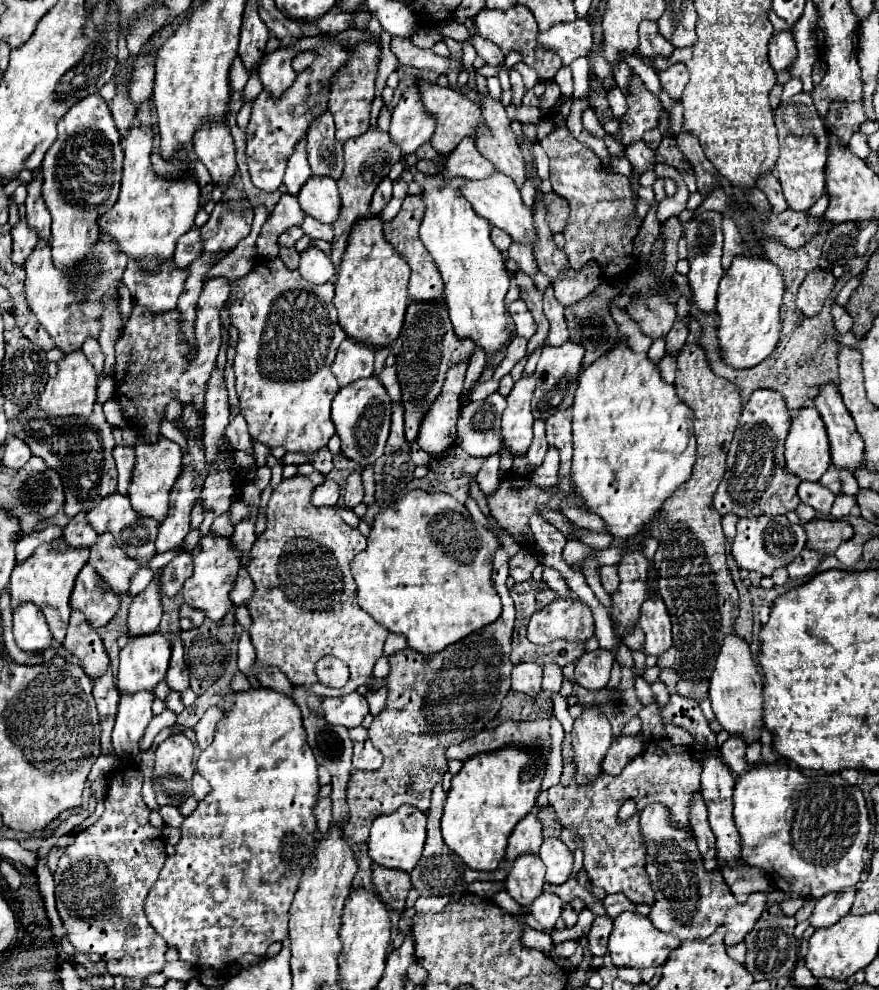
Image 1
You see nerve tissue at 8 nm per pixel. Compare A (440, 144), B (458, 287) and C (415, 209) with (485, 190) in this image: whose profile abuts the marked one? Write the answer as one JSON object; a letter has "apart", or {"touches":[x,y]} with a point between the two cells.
{"A":"apart","B":{"touches":[471,205]},"C":"apart"}

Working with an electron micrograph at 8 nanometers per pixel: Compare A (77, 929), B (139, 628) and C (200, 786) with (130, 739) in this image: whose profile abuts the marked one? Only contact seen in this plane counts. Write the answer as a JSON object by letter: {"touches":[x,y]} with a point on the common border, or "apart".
{"A":{"touches":[128,758]},"B":"apart","C":"apart"}

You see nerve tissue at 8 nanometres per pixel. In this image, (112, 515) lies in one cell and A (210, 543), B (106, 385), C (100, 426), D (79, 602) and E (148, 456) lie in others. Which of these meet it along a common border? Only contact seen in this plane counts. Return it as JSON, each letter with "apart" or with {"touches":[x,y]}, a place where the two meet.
{"A":"apart","B":"apart","C":{"touches":[102,499]},"D":"apart","E":{"touches":[141,514]}}

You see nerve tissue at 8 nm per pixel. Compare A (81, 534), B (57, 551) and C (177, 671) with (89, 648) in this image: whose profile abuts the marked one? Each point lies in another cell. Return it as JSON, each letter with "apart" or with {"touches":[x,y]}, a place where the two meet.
{"A":"apart","B":{"touches":[67,626]},"C":"apart"}

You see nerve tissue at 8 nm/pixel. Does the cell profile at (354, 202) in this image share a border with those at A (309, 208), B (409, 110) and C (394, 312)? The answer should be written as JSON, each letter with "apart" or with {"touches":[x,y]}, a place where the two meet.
{"A":{"touches":[339,203]},"B":{"touches":[395,143]},"C":{"touches":[348,237]}}

